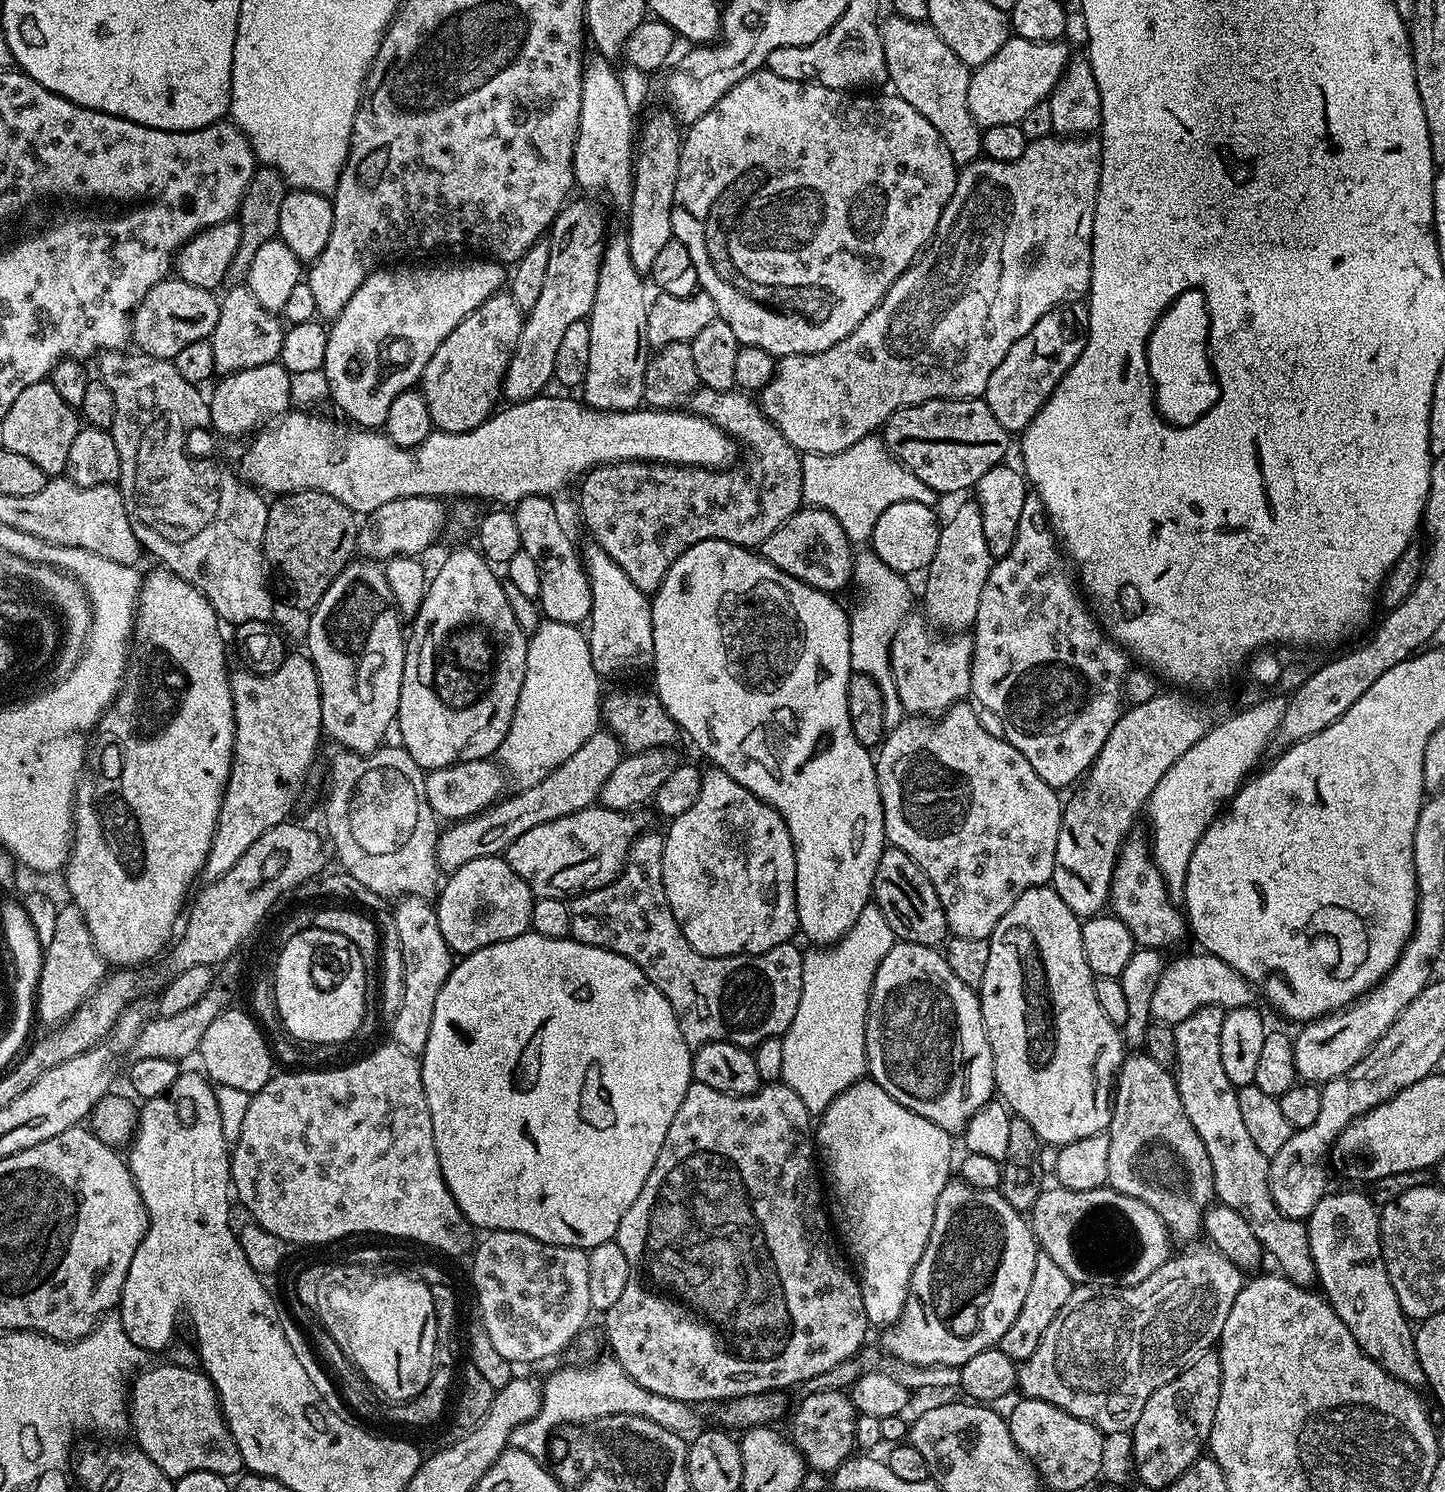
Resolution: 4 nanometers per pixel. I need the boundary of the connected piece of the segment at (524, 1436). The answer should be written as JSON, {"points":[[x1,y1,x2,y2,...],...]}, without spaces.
{"points":[[597,1359,591,1366,580,1366,584,1368,564,1368,561,1372,554,1373,548,1381,545,1379,540,1397,540,1412,533,1420,527,1420,513,1430,511,1447,520,1448,531,1456,540,1458,547,1453,548,1441,552,1439,556,1429,563,1428,565,1424,587,1424,589,1420,614,1414,641,1416,650,1422,658,1422,658,1426,671,1432,692,1434,697,1431,697,1409,693,1405,678,1402,674,1398,662,1398,662,1394,650,1394,646,1386,638,1386,638,1382,634,1382,634,1378,630,1378,630,1374,622,1370,617,1360,607,1359]]}

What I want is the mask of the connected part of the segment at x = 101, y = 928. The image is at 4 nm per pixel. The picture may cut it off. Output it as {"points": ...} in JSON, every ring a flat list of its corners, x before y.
{"points":[[163,566,157,567,157,569,157,572,143,577,140,587,137,622,133,629,134,647,131,649,130,661,126,666,126,679,120,687,119,695,113,701,112,707,104,712,103,718,96,724,90,736,86,771,81,775,80,783,76,787,76,802,72,808,72,853,62,874,69,886,71,903,75,904,77,910,84,915,84,921,90,930,92,941,95,942,101,955,114,966,143,965,145,962,159,957,165,951,169,941,173,939,172,927,175,926,176,919,178,919,178,924,185,911,186,901,189,899,188,887,195,882,196,876,198,880,204,871,204,863,216,833,216,823,222,806,224,788,228,784,228,775,232,769,232,747,236,741,234,702,230,690,230,667,228,668,228,656,224,653,224,640,220,637,222,621,216,615,214,606,210,606,207,598,194,586,190,586,190,582,178,578]]}

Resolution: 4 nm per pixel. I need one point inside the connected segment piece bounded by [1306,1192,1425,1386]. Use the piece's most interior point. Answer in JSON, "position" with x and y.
{"position":[1344,1228]}

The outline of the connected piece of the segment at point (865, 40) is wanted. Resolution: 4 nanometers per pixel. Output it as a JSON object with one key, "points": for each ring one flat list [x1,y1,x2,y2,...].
{"points":[[849,2,846,10,830,26,830,30,818,42,810,42,806,46,782,46,770,54,766,65,767,71,778,74,778,78,790,78,791,80,806,80,809,84,821,84,827,88,839,88,841,90,872,90,875,84,885,83,888,80,888,67,886,66,886,54,882,50,882,38,880,37,880,24,866,9,860,8,856,12,856,4]]}

